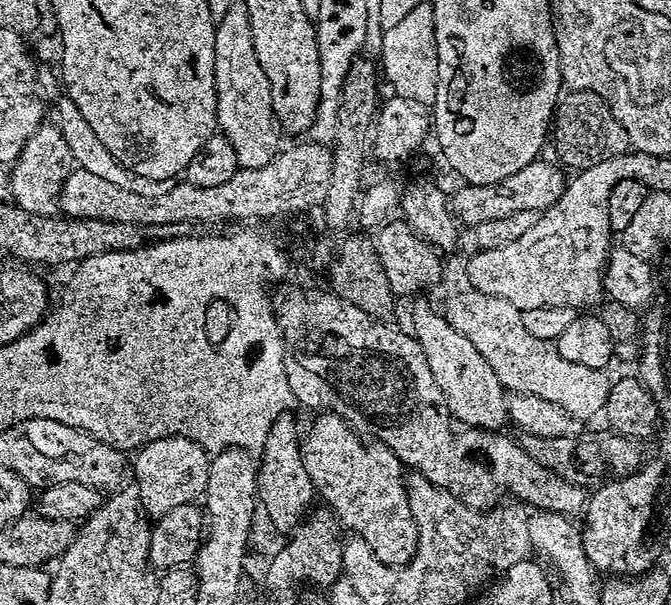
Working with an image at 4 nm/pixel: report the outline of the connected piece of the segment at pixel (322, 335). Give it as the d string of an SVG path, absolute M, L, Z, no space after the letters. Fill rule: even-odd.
M308 278L300 279L304 280L281 282L281 292L274 299L274 312L278 317L279 327L280 324L284 327L284 336L288 339L286 356L290 361L291 382L295 395L301 401L311 402L313 405L357 404L360 408L368 408L372 404L372 420L376 423L373 425L390 438L393 447L405 458L409 469L421 470L431 480L436 480L456 492L462 492L467 501L478 508L493 509L510 493L513 499L530 502L541 511L574 516L583 506L585 509L588 502L585 489L546 470L509 433L480 430L471 436L460 436L462 412L456 396L447 388L443 376L440 375L440 368L434 364L432 355L423 342L419 339L411 340L408 332L398 331L369 312L349 310L347 307L336 308L338 293L335 290ZM472 445L491 461L490 467L485 467L478 459L471 458Z

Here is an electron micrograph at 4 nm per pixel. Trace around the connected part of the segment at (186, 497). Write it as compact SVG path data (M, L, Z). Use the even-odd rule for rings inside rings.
M163 436L144 445L144 477L138 483L138 491L149 517L159 518L174 507L190 504L208 491L209 453L202 445L188 436Z

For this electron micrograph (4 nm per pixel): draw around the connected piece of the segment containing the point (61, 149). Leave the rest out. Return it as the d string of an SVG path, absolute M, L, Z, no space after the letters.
M52 122L41 124L40 129L30 138L30 142L26 142L26 146L22 148L22 154L16 159L15 164L11 165L12 200L30 214L56 216L64 184L73 167L70 146L66 146L66 138L62 138L60 129Z

